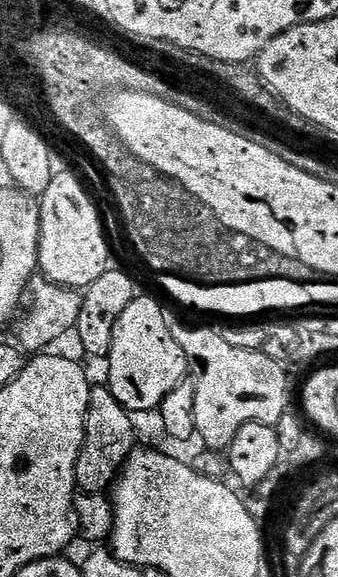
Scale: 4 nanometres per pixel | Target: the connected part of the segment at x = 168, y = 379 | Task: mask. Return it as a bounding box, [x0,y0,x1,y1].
[106,296,190,416]

